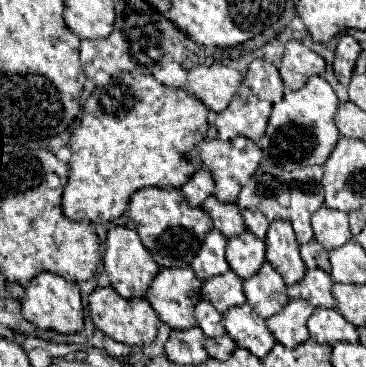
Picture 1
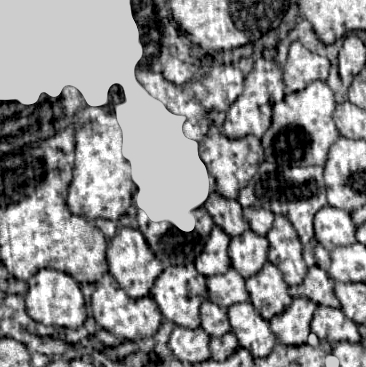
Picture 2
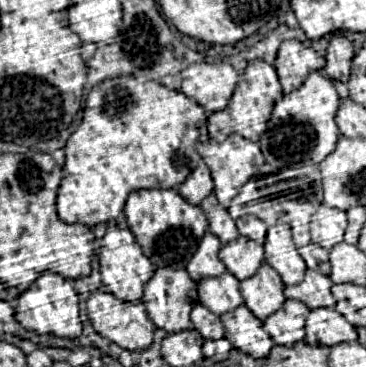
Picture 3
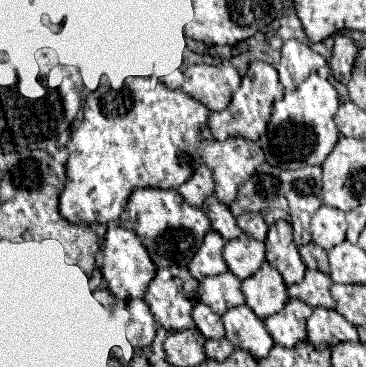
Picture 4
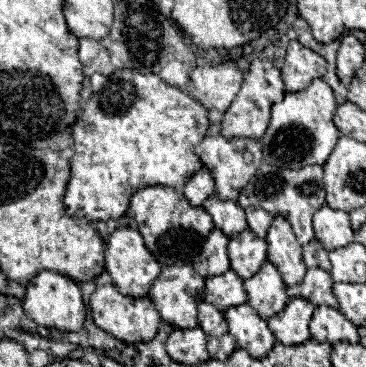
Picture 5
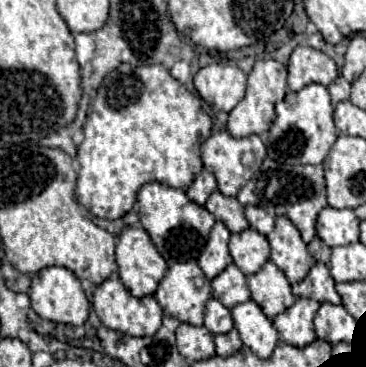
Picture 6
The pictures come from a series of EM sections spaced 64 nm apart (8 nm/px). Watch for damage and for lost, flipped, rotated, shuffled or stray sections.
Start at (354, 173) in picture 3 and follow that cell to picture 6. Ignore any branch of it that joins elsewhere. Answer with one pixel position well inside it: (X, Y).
(351, 177)

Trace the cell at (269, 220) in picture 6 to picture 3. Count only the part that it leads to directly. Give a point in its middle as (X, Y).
(251, 227)

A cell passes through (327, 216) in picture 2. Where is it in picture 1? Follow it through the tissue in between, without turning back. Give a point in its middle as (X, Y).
(331, 228)

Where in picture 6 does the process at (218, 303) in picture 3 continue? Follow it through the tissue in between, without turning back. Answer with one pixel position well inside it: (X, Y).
(230, 288)

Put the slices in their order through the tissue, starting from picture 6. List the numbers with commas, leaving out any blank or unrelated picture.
6, 2, 5, 1, 4, 3

